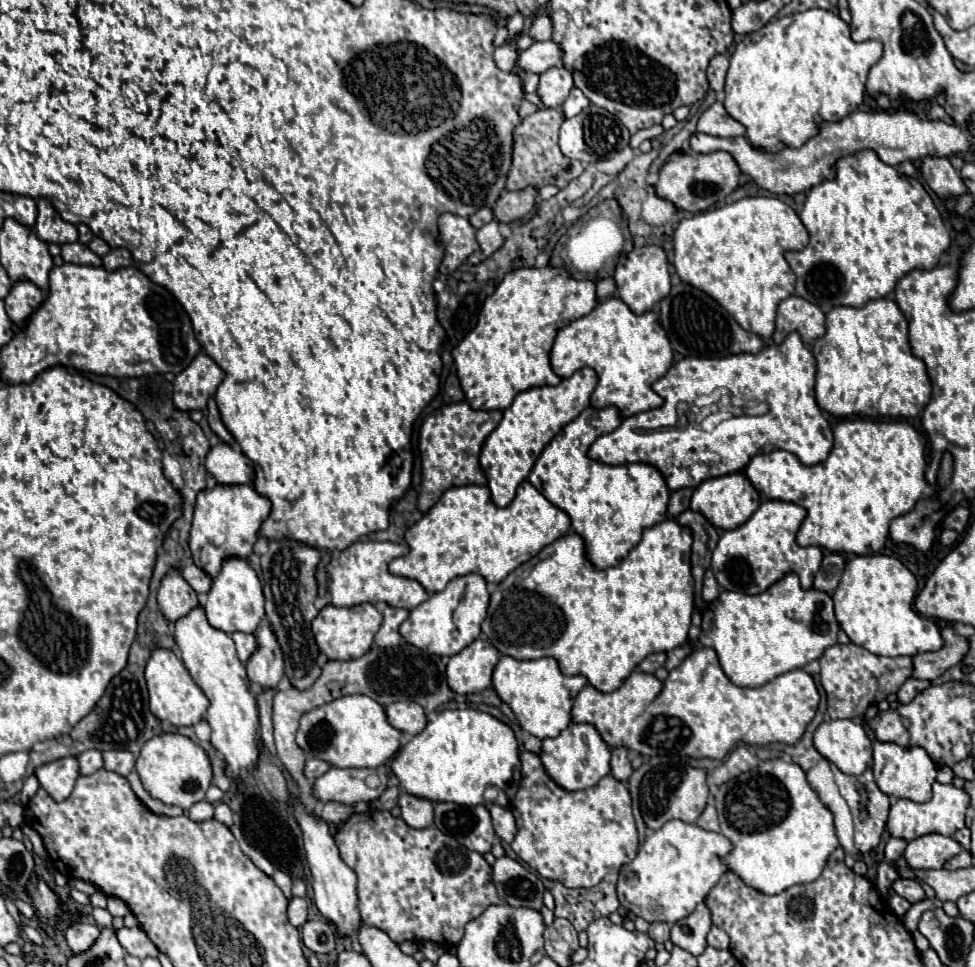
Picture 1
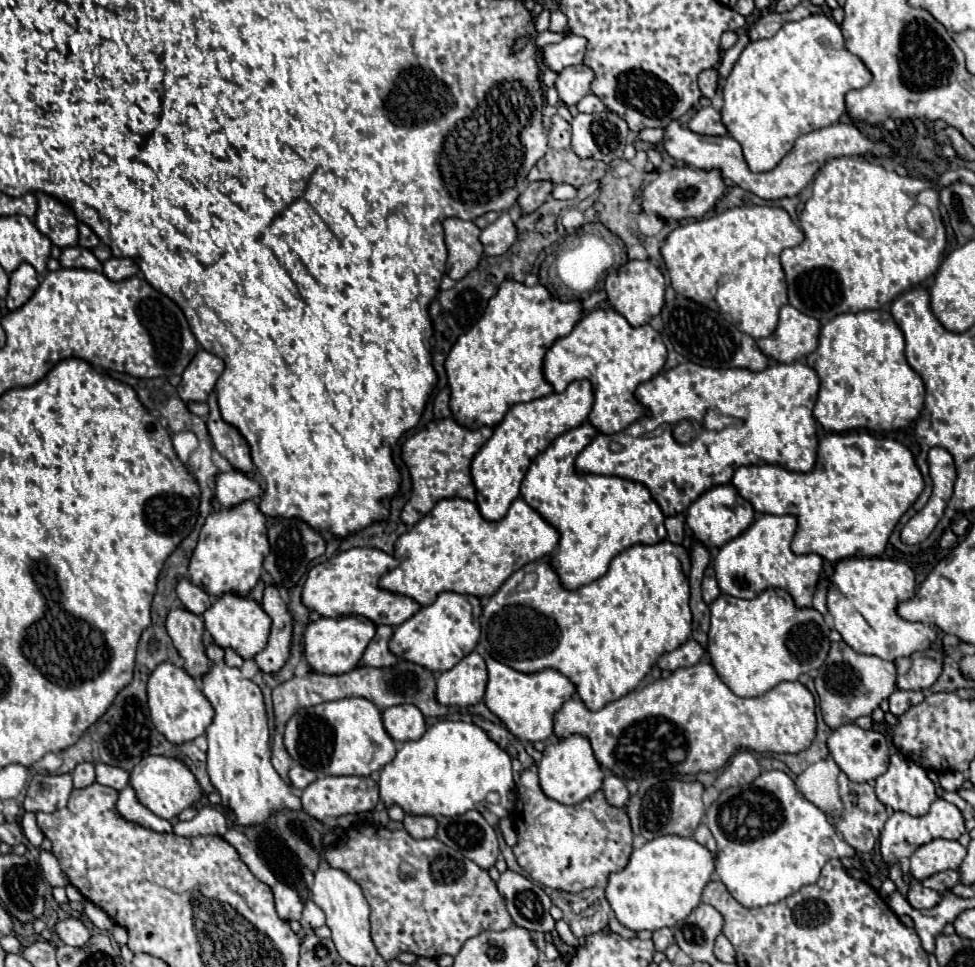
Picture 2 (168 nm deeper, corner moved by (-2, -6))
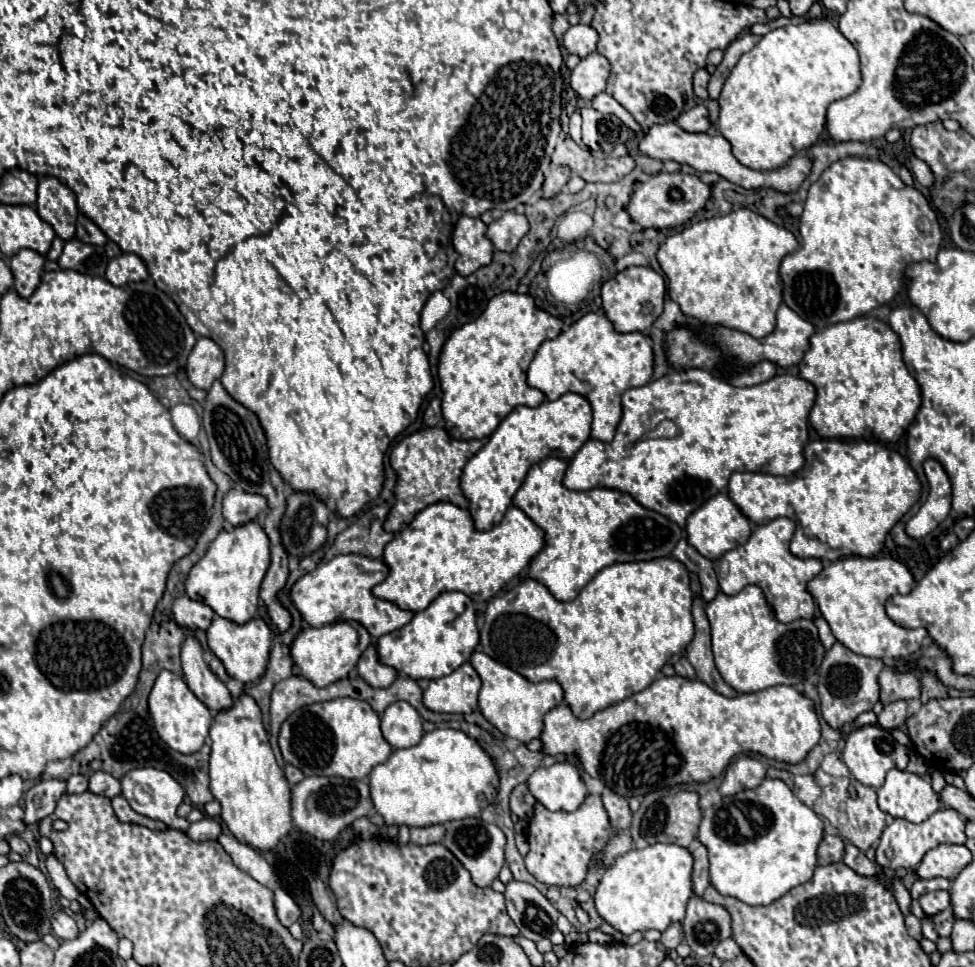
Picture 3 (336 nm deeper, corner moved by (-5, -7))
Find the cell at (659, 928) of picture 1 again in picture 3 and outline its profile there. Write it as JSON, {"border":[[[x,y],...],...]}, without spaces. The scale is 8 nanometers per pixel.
{"border":[[[676,922],[676,924],[670,924],[664,932],[662,932],[662,944],[664,944],[664,948],[676,948],[680,942],[684,940],[684,930],[682,930],[682,924],[680,922]]]}

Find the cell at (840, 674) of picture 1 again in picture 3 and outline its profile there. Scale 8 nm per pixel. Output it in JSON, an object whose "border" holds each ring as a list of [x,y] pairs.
{"border":[[[840,642],[832,646],[832,650],[826,652],[822,666],[820,666],[820,704],[822,704],[822,718],[836,730],[842,728],[842,724],[852,722],[862,712],[872,710],[872,706],[880,700],[880,686],[878,686],[878,674],[884,668],[884,662],[878,658],[866,658],[850,652]]]}

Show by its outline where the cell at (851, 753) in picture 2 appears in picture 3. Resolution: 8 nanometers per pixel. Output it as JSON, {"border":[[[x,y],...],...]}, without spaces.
{"border":[[[862,726],[862,728],[852,730],[846,736],[846,748],[842,752],[842,760],[848,766],[850,774],[858,782],[862,782],[864,786],[870,786],[870,788],[880,788],[884,784],[884,776],[886,776],[888,770],[892,770],[892,768],[906,770],[908,748],[902,746],[902,744],[898,744],[892,738],[890,730],[884,730],[880,726]]]}

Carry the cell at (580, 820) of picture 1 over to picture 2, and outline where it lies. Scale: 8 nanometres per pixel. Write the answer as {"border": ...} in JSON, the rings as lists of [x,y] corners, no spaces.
{"border":[[[537,765],[521,773],[511,821],[517,831],[517,845],[513,847],[517,863],[551,889],[569,893],[591,889],[607,881],[609,873],[623,871],[633,853],[633,831],[625,807],[613,807],[603,791],[593,793],[581,805],[561,805],[541,791]]]}

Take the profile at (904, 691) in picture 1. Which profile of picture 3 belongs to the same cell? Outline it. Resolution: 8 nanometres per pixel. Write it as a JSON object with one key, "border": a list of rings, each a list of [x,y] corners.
{"border":[[[898,700],[888,706],[878,714],[878,726],[884,730],[896,730],[906,722],[906,702]]]}

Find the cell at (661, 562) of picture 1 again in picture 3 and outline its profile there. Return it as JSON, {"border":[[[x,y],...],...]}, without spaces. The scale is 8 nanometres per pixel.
{"border":[[[670,556],[650,562],[608,566],[600,570],[572,602],[558,602],[542,584],[526,578],[488,602],[480,644],[490,658],[512,668],[530,682],[556,680],[562,686],[564,700],[574,716],[586,720],[606,706],[644,690],[652,684],[668,658],[690,644],[694,636],[690,610],[692,590],[688,572],[684,564]]]}

